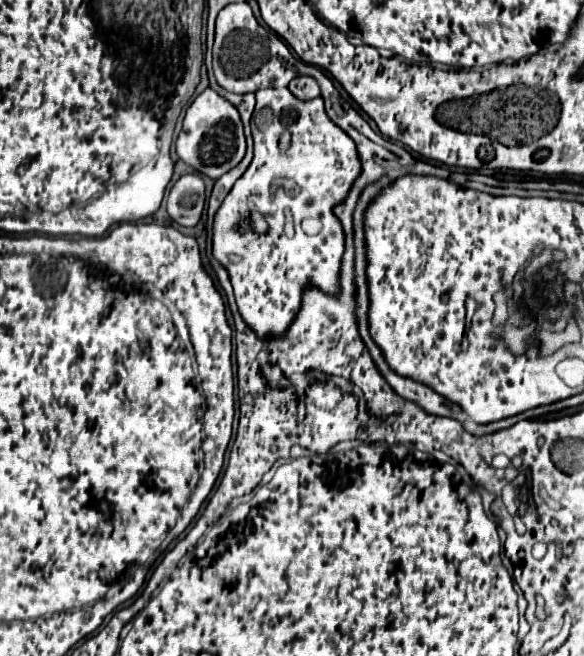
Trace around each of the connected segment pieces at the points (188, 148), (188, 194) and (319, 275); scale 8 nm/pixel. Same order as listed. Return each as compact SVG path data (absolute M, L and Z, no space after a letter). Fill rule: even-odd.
M211 88L203 90L185 112L183 128L177 136L175 150L185 164L213 180L235 168L245 156L245 136L237 108L233 108L225 98L221 98Z
M197 174L181 176L167 196L167 212L179 226L195 226L201 218L203 204L205 184Z
M265 88L265 90L257 90L255 96L257 96L257 106L255 106L255 112L253 112L253 126L251 126L251 134L253 134L253 142L255 142L255 156L253 156L249 168L245 170L245 174L235 182L235 186L231 188L231 192L227 194L227 198L223 200L221 208L215 214L215 220L213 220L213 258L217 262L221 262L223 268L229 272L229 278L231 278L231 284L233 284L233 290L235 290L235 300L237 300L237 306L239 306L239 314L245 320L245 324L257 334L257 338L269 338L269 336L283 338L285 332L289 330L293 318L297 316L297 310L301 308L301 296L303 296L303 290L307 288L307 284L311 284L311 286L315 286L315 288L319 288L319 290L323 290L327 294L339 294L339 290L341 290L341 286L339 286L339 272L341 272L341 258L343 258L343 252L345 252L345 242L343 242L345 234L343 234L343 226L341 226L339 218L335 216L333 208L347 198L351 186L359 178L359 174L361 174L361 158L359 158L359 152L357 152L357 146L355 146L353 138L349 134L345 134L327 116L327 112L323 108L323 98L313 98L313 100L301 102L299 98L295 98L289 92L289 88ZM277 178L293 180L299 186L299 194L295 194L295 198L293 198L293 196L287 196L285 190L271 192L271 184ZM287 210L291 212L291 218L293 218L293 234L289 234L289 236L285 234L285 212ZM251 212L261 212L261 216L267 220L267 226L269 226L267 232L263 232L263 234L247 232L247 230L251 230L249 228L251 226Z

